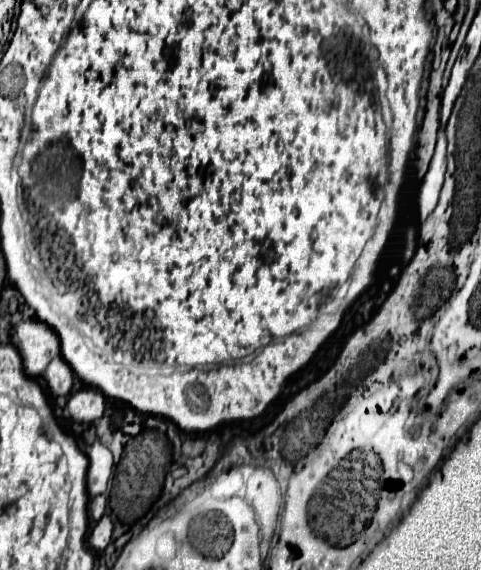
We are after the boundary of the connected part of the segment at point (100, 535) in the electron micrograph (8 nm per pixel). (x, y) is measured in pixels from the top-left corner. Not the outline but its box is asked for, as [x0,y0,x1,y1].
[89,514,113,552]

